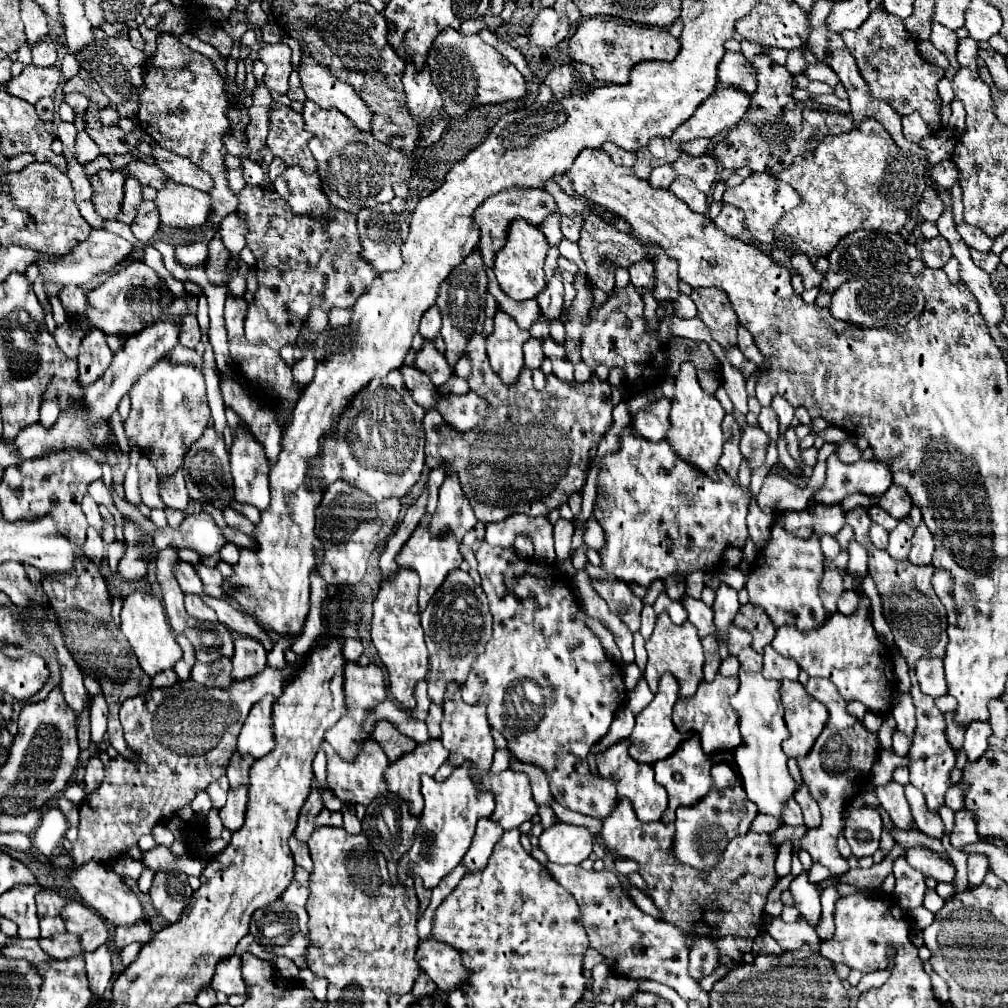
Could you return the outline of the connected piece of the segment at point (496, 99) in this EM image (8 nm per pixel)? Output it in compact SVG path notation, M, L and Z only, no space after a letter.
M447 27L441 31L427 55L427 65L433 71L431 77L439 87L443 109L455 117L467 113L471 107L485 103L503 103L511 99L525 97L523 75L503 59L491 45L481 41L479 35L461 35L459 31Z

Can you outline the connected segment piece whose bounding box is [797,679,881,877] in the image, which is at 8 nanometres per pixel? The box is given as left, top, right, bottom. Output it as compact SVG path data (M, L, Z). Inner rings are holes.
M809 679L805 689L811 697L815 697L817 701L821 701L827 707L829 719L825 723L823 733L815 741L811 753L803 759L797 759L803 783L807 785L811 797L819 803L821 815L823 815L821 827L809 831L807 837L801 839L801 845L805 851L809 851L813 863L827 867L831 877L841 877L843 873L849 871L847 861L839 855L839 851L835 847L837 835L841 831L841 813L861 793L863 785L867 783L867 779L871 775L871 767L875 763L875 757L877 757L881 745L879 745L877 735L869 733L857 717L849 715L847 701L843 701L843 697L839 697L839 691L835 689L835 685L831 685L831 681Z

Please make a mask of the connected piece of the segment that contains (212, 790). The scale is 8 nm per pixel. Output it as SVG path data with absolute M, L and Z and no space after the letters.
M225 775L207 787L207 795L211 797L211 805L215 809L223 809L227 801L227 791L229 791L229 779Z

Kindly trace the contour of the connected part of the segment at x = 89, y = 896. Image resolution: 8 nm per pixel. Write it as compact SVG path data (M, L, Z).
M87 863L81 865L79 869L73 869L67 875L69 883L77 889L77 893L81 895L81 899L93 907L103 919L107 919L113 925L135 925L137 921L145 919L143 907L139 903L139 897L119 879L119 875L115 875L115 871L111 867L105 867L103 863Z

